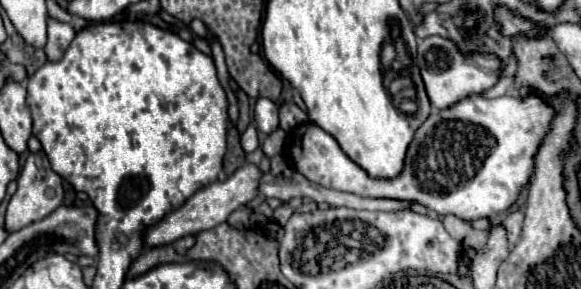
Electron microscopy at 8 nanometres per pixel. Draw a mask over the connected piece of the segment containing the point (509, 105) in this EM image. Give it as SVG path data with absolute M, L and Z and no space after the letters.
M531 94L529 98L513 98L513 96L501 96L501 98L481 98L481 96L471 96L465 98L463 102L457 102L455 106L449 106L447 110L433 110L419 126L415 132L415 138L411 140L411 146L407 148L405 156L405 166L399 176L395 178L371 178L359 164L355 164L337 144L337 140L321 130L313 122L305 122L297 126L293 132L287 134L287 146L285 152L293 166L311 182L341 190L341 192L351 192L367 198L393 198L393 200L407 200L407 202L417 202L439 216L455 214L461 220L473 222L479 218L489 218L491 214L507 210L511 204L517 202L521 188L531 180L533 176L533 158L539 150L541 140L547 134L547 126L551 122L553 108L539 96Z

